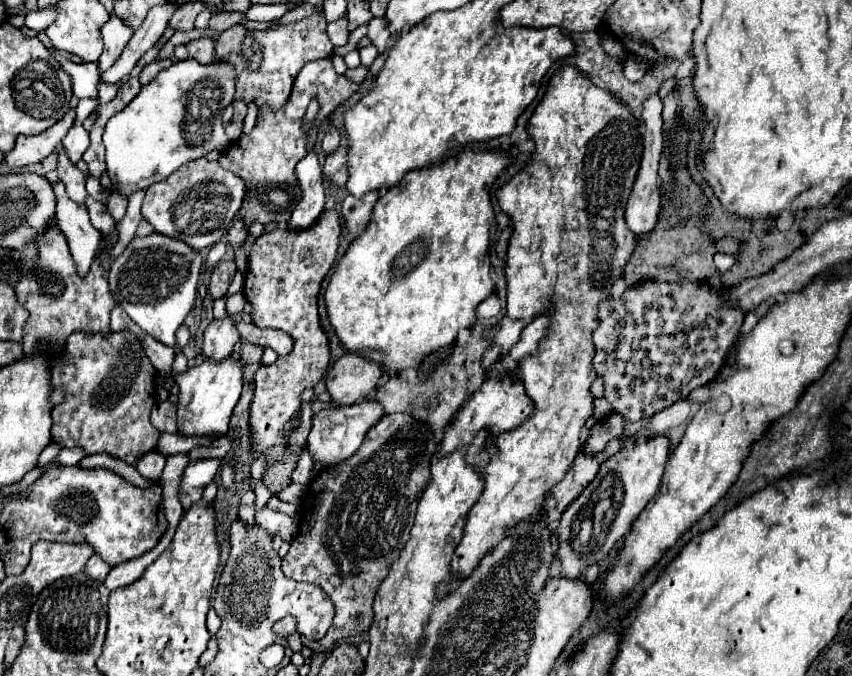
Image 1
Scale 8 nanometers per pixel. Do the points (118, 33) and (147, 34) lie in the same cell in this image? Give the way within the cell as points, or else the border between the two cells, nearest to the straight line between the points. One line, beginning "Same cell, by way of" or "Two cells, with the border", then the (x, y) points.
Two cells, with the border (101, 76), (109, 68), (112, 68), (113, 64), (119, 59), (127, 42), (133, 37), (134, 31)

